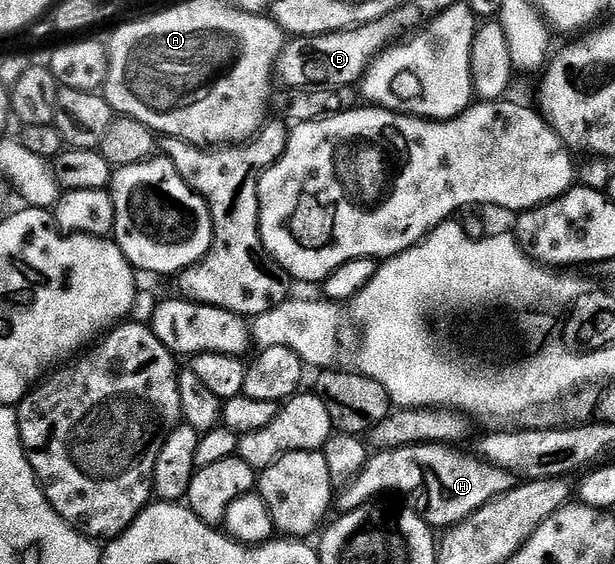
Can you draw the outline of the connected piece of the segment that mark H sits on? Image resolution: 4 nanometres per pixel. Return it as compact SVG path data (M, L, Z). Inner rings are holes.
M425 442L422 444L410 444L402 448L384 448L380 450L377 456L376 453L369 455L364 469L349 484L343 485L339 489L338 495L334 500L335 511L343 514L350 510L358 510L364 504L373 503L374 498L383 497L380 496L383 492L405 492L406 495L413 496L417 500L415 503L422 509L423 515L433 529L448 530L453 525L462 523L464 519L474 514L480 507L484 507L491 500L506 494L518 484L517 477L513 476L511 472L506 472L478 458L474 460L456 454L446 448L449 447L443 446L438 442Z

